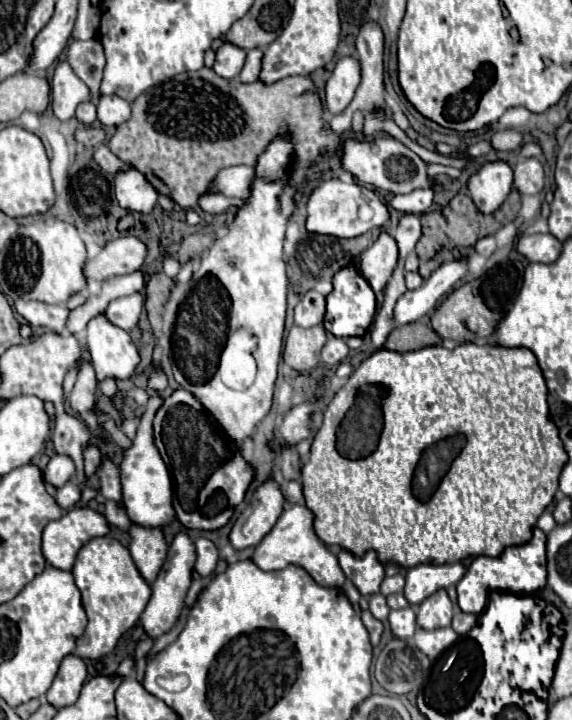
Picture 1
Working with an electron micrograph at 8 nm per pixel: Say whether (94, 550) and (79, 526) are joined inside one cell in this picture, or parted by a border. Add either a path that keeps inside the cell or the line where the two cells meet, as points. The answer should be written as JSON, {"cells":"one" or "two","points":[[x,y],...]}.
{"cells":"two","points":[[71,572],[79,549],[85,543],[97,537],[109,535]]}

